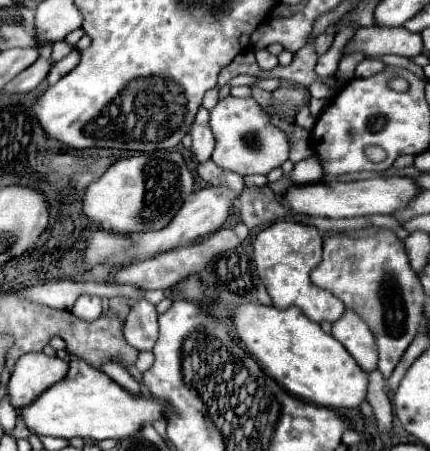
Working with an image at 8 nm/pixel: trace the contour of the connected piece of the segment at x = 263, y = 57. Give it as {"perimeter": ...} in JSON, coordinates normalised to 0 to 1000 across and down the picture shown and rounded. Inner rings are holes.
{"perimeter":[[[600,109],[595,113],[595,135],[600,135],[600,144],[605,144],[609,157],[623,157],[623,153],[633,153],[633,149],[647,144],[647,126],[633,122],[633,118],[623,118],[619,109]]]}

